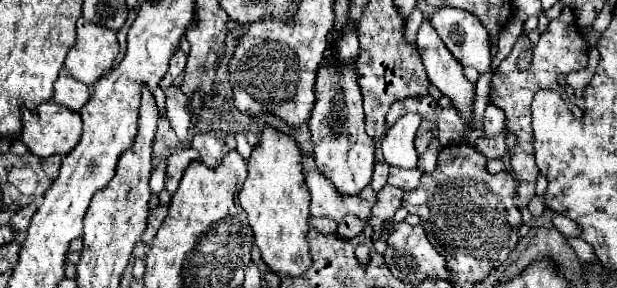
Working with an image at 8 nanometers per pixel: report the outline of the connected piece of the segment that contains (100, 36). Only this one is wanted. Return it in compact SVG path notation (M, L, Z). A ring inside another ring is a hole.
M84 18L76 22L76 30L78 38L68 50L64 66L76 80L84 82L86 86L94 86L114 64L118 54L116 32Z

